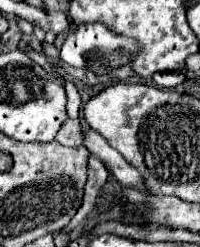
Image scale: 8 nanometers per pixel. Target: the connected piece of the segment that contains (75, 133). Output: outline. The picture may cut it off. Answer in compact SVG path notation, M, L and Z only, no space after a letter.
M68 119L57 133L55 139L61 141L62 145L69 147L83 145L83 128L79 119Z

